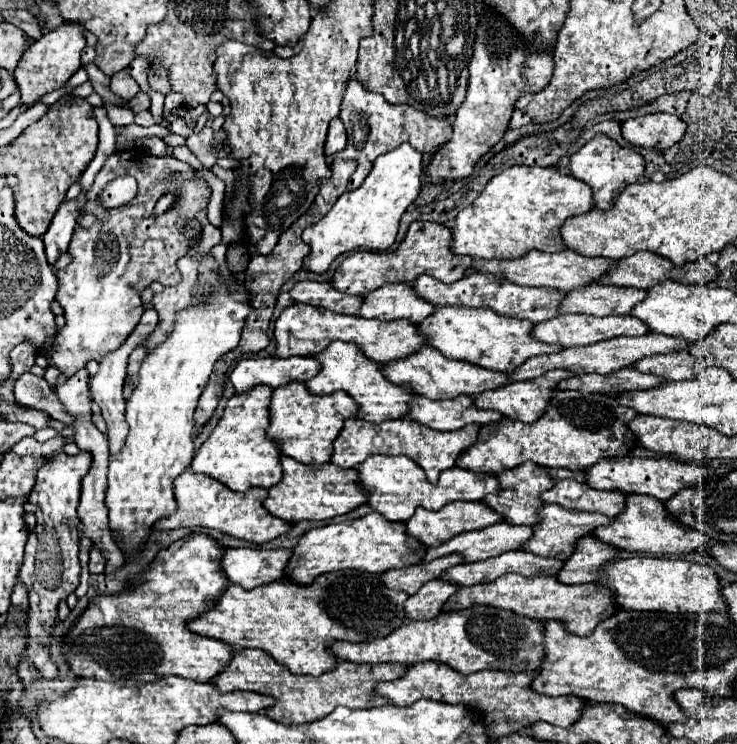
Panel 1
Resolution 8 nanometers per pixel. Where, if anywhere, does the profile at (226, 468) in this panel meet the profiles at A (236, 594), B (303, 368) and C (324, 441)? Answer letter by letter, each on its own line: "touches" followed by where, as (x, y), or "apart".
A: apart
B: touches (254, 387)
C: touches (269, 425)

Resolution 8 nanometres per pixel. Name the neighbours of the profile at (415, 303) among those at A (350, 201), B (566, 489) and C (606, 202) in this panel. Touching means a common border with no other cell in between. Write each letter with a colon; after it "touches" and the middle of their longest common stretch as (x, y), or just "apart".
A: apart
B: apart
C: apart

